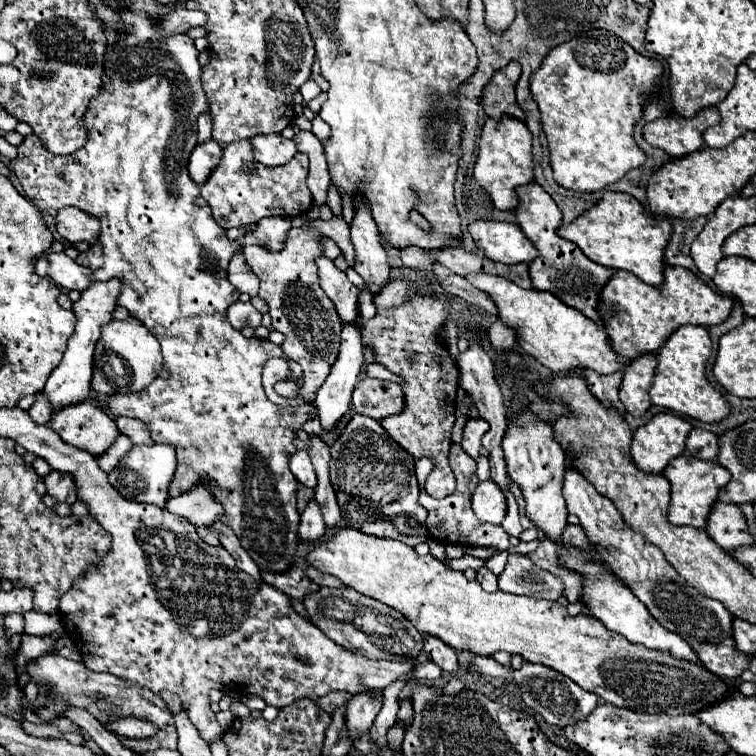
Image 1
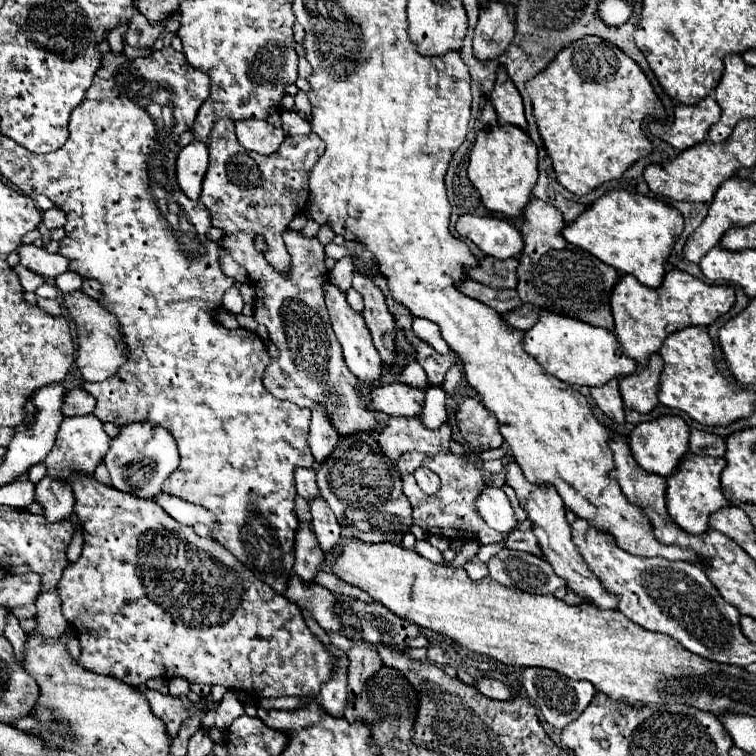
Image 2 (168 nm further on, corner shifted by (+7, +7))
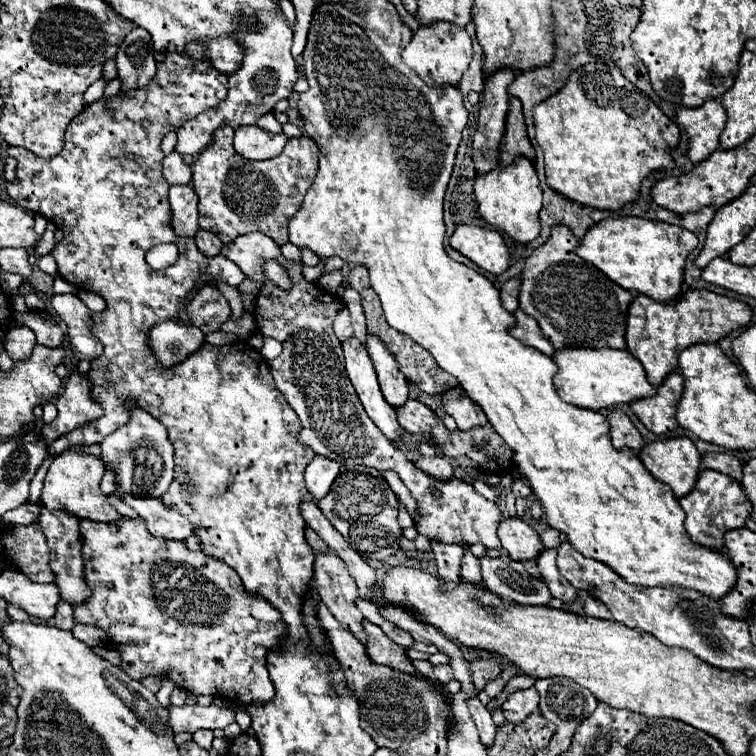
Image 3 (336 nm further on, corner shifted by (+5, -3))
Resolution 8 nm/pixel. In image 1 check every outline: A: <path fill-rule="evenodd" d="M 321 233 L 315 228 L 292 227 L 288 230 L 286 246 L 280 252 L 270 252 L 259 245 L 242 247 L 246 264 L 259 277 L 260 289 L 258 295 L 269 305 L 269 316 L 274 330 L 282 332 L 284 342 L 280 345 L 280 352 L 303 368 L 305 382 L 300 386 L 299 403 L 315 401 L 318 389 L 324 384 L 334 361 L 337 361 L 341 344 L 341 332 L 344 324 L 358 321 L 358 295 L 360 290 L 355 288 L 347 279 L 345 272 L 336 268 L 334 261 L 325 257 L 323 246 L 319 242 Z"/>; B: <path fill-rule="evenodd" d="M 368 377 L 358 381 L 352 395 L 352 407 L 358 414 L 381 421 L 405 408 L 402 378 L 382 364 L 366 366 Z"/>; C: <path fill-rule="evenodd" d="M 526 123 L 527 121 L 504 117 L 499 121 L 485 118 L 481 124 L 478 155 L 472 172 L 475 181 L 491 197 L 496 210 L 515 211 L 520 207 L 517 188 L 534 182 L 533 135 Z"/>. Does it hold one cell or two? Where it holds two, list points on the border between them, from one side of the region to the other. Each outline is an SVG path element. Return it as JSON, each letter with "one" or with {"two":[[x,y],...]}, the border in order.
{"A":{"two":[[323,255],[315,261],[319,285],[334,305],[338,317],[343,324]]},"B":{"two":[[368,377],[382,378],[399,384]]},"C":"one"}

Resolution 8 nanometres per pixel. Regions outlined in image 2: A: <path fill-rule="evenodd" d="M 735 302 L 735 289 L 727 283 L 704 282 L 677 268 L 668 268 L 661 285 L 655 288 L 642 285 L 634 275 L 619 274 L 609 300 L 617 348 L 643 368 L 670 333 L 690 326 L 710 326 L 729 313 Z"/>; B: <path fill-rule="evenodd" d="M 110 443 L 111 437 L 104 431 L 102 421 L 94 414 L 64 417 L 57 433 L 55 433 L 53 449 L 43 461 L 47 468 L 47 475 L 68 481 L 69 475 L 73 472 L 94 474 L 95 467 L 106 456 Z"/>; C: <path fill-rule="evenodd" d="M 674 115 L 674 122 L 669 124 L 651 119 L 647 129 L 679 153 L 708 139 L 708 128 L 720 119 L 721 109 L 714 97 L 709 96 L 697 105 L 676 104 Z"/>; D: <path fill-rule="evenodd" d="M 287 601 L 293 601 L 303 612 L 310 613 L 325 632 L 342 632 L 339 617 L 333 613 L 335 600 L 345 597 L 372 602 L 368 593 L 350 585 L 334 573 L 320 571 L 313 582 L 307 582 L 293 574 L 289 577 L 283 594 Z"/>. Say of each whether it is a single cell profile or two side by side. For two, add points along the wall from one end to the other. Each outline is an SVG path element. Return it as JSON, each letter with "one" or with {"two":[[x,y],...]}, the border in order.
{"A":"one","B":"one","C":"one","D":{"two":[[314,580],[316,583],[325,586],[338,598]]}}

